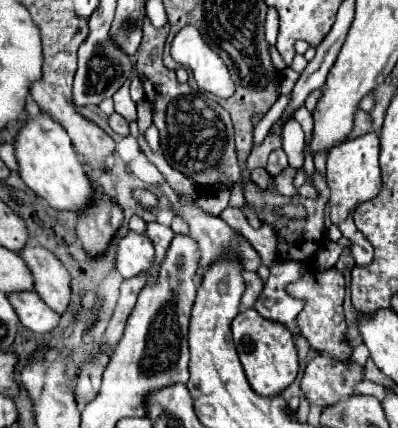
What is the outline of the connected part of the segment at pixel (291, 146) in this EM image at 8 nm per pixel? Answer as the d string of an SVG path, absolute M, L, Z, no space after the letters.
M290 119L284 124L282 129L282 149L284 153L288 155L288 161L290 161L290 167L294 169L300 169L302 163L304 163L304 155L302 155L302 149L304 149L304 131L300 124Z

